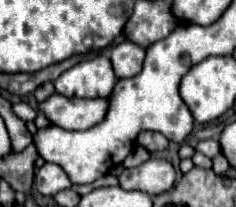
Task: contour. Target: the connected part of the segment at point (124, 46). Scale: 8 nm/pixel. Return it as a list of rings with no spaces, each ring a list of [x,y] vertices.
[[[120,42],[110,50],[110,62],[114,66],[116,78],[134,78],[142,72],[144,50],[134,42]]]

